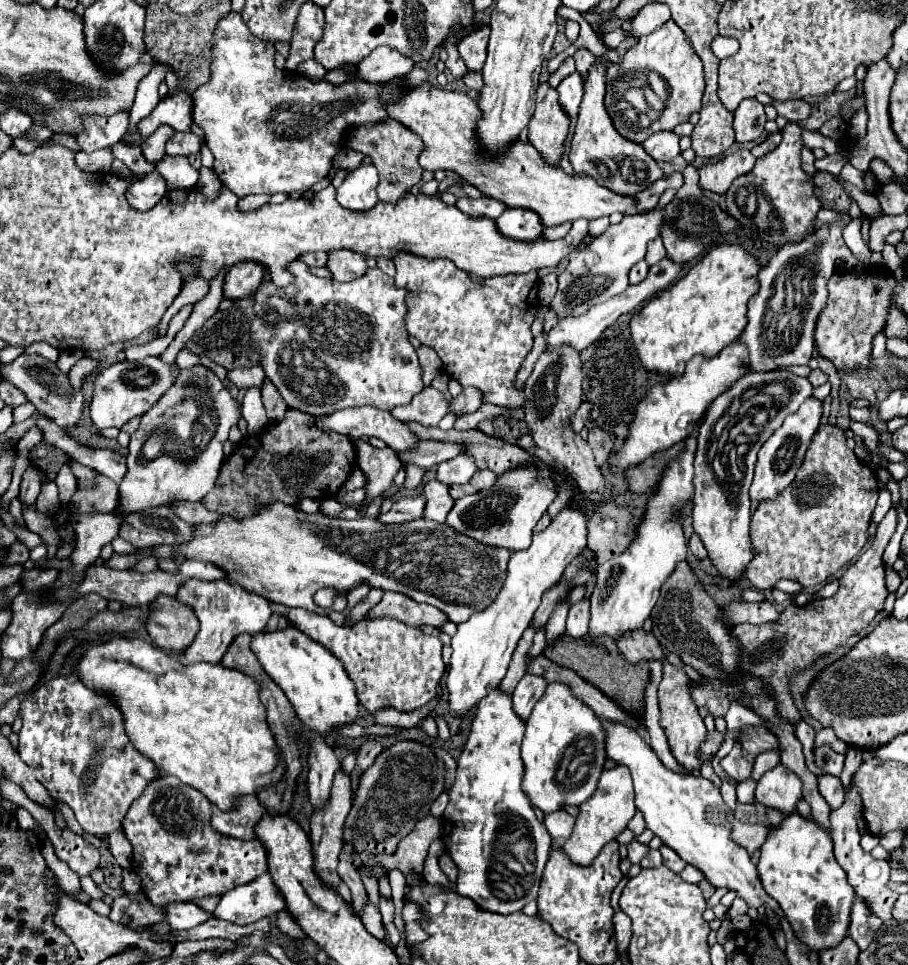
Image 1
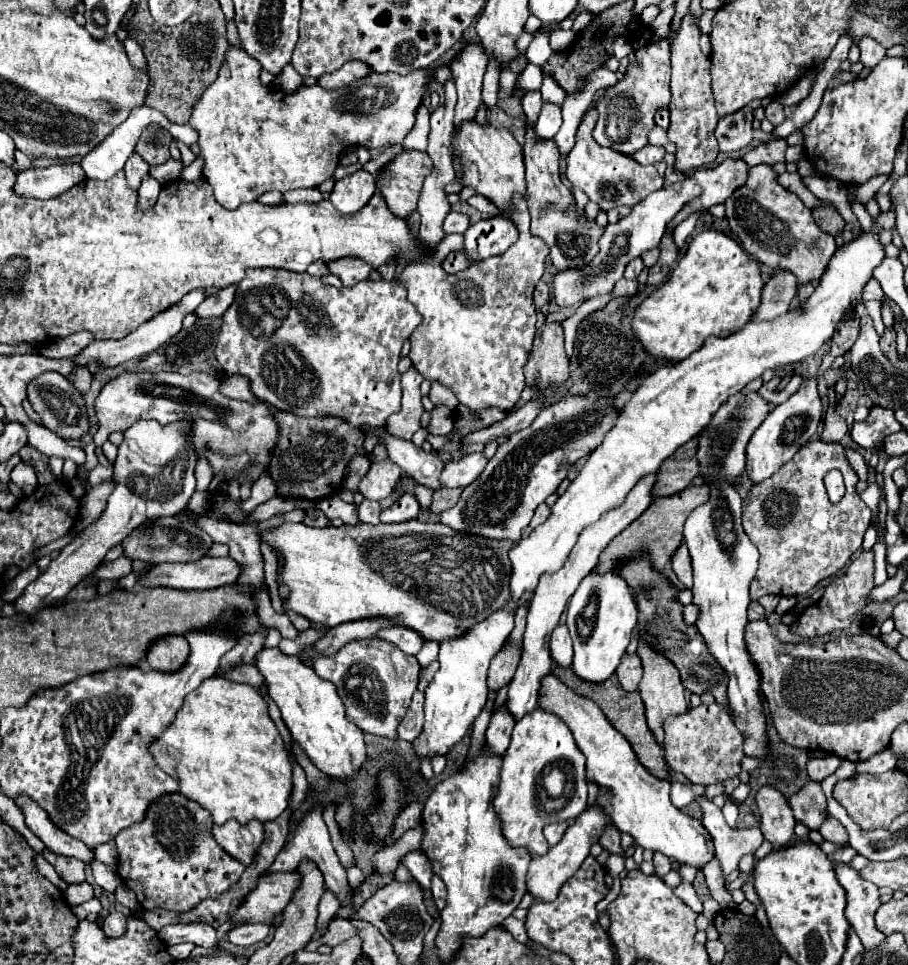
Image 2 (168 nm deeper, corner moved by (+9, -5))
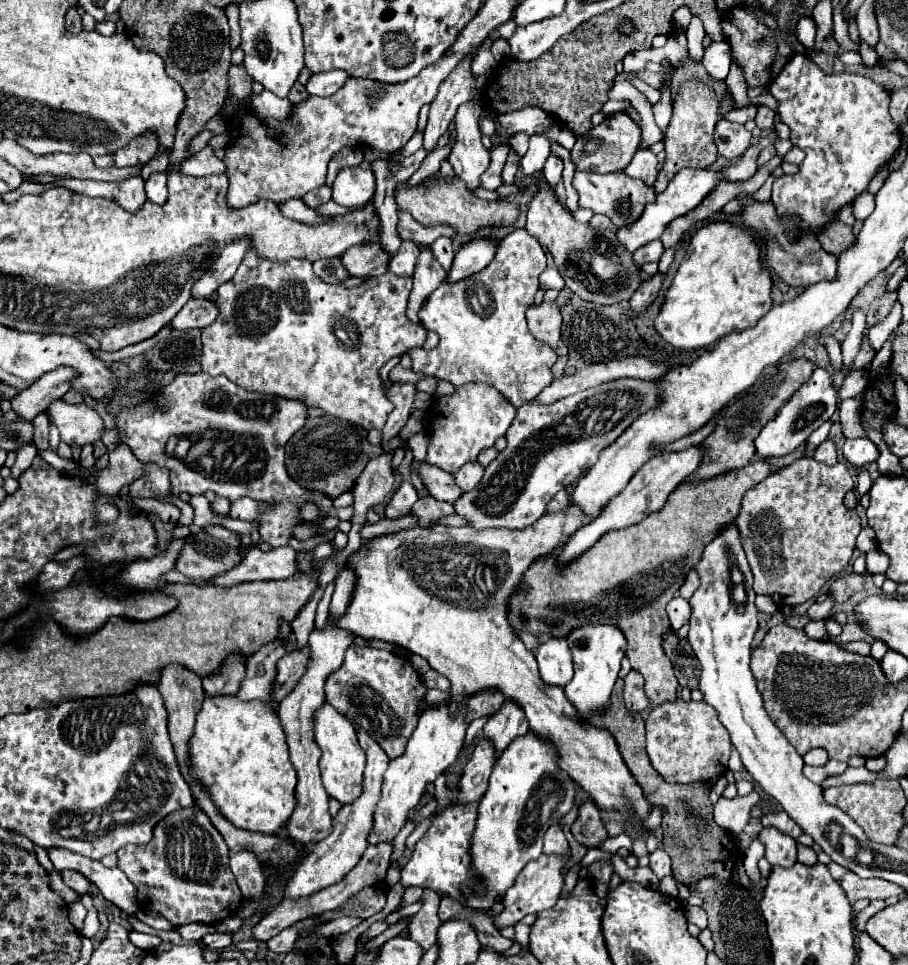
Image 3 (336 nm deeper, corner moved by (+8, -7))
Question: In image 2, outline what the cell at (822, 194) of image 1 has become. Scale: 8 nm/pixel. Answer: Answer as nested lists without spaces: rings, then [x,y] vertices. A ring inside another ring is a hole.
[[[817,208],[817,210],[813,210],[813,218],[815,218],[817,226],[823,228],[831,236],[837,236],[845,228],[845,220],[833,208]]]

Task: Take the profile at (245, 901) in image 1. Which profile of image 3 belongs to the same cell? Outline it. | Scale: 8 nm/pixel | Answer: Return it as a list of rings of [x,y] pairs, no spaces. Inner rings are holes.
[[[358,730],[358,742],[366,752],[366,770],[364,770],[364,790],[362,794],[352,802],[352,804],[344,804],[340,808],[340,812],[334,816],[334,830],[330,836],[326,836],[324,840],[320,840],[318,844],[314,844],[314,850],[304,856],[304,860],[300,860],[300,864],[296,866],[294,874],[290,876],[290,880],[286,882],[284,890],[288,892],[290,900],[300,900],[300,898],[308,898],[328,886],[334,886],[338,882],[342,882],[346,878],[346,874],[360,862],[364,850],[368,848],[368,836],[372,832],[372,816],[374,810],[380,802],[380,790],[382,790],[382,782],[384,782],[384,772],[388,768],[390,758],[386,756],[386,752],[378,746],[376,740],[372,740],[368,736],[368,732]]]

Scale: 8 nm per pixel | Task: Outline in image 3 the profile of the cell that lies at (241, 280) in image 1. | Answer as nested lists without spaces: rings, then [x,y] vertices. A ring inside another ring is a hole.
[[[190,300],[174,318],[172,328],[188,330],[188,328],[204,328],[218,318],[220,310],[214,300]]]

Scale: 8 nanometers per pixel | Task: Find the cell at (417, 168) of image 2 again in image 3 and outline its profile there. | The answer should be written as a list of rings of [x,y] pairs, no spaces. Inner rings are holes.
[[[440,174],[436,178],[436,182],[430,184],[430,188],[424,184],[416,184],[416,186],[410,186],[408,182],[400,182],[396,186],[396,204],[402,212],[408,212],[412,214],[412,218],[424,226],[428,224],[438,224],[438,222],[448,222],[452,224],[458,234],[468,234],[468,232],[474,232],[478,228],[484,228],[484,226],[510,226],[516,222],[518,218],[518,208],[516,204],[510,204],[510,202],[484,202],[484,200],[478,200],[474,198],[466,184],[462,180],[458,180],[456,176],[452,176],[450,182],[442,180]]]

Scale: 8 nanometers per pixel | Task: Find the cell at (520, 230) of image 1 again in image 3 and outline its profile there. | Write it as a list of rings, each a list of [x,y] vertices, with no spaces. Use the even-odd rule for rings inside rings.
[[[476,238],[462,244],[448,272],[448,280],[462,280],[480,272],[494,260],[496,252],[498,252],[498,240],[492,238]]]

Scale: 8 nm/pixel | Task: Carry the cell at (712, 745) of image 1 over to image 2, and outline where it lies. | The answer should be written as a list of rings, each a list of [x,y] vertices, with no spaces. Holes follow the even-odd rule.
[[[699,704],[697,708],[689,708],[685,714],[679,716],[671,716],[667,718],[665,726],[665,740],[663,740],[663,752],[665,752],[665,762],[669,764],[671,770],[683,774],[687,780],[691,780],[693,784],[715,784],[715,782],[723,782],[727,778],[733,778],[741,772],[741,758],[743,758],[743,736],[739,734],[739,730],[735,728],[729,712],[719,706],[719,704]]]

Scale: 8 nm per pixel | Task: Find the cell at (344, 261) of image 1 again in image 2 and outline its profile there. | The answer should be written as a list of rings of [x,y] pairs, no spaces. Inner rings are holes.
[[[339,258],[339,262],[329,262],[329,272],[339,276],[345,286],[355,286],[361,280],[367,280],[373,272],[367,262],[359,262],[359,258]]]

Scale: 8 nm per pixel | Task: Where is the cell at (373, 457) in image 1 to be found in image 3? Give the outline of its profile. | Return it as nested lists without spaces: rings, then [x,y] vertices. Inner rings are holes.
[[[396,382],[388,390],[388,400],[394,404],[392,414],[388,416],[386,426],[382,428],[382,442],[388,442],[400,434],[406,426],[412,412],[412,398],[416,394],[416,386],[408,382]]]

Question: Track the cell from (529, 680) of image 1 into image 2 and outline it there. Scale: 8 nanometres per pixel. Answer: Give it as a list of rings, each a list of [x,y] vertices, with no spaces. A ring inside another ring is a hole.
[[[501,706],[491,716],[489,728],[485,732],[485,752],[493,754],[493,756],[503,756],[507,746],[509,746],[509,738],[511,738],[513,726],[515,726],[515,720],[505,710],[505,706]]]

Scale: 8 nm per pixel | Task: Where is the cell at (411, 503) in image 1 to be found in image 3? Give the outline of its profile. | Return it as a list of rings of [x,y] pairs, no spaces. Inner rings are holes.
[[[404,480],[400,490],[392,496],[392,500],[386,506],[386,518],[400,518],[400,516],[410,514],[416,500],[418,500],[418,494],[414,486],[408,480]]]

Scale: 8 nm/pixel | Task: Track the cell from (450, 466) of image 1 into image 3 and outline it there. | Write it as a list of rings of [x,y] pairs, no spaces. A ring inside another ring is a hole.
[[[468,462],[464,464],[456,474],[454,474],[454,482],[458,484],[458,488],[462,488],[464,492],[472,490],[480,478],[482,478],[482,472],[484,472],[484,466],[478,464],[478,462]]]

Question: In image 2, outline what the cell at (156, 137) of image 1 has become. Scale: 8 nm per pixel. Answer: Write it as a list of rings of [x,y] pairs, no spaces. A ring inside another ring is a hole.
[[[131,154],[131,158],[125,164],[125,178],[127,178],[127,186],[131,186],[133,190],[139,188],[139,182],[143,180],[145,174],[149,174],[149,164],[139,156],[139,154]]]

